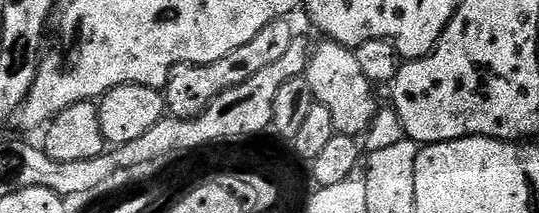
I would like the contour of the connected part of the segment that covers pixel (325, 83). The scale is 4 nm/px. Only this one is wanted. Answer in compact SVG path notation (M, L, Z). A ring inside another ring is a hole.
M325 38L322 44L312 49L309 65L305 68L304 78L311 86L311 94L316 103L322 104L331 114L334 130L339 136L364 137L379 111L375 86L363 74L356 51L336 44Z

